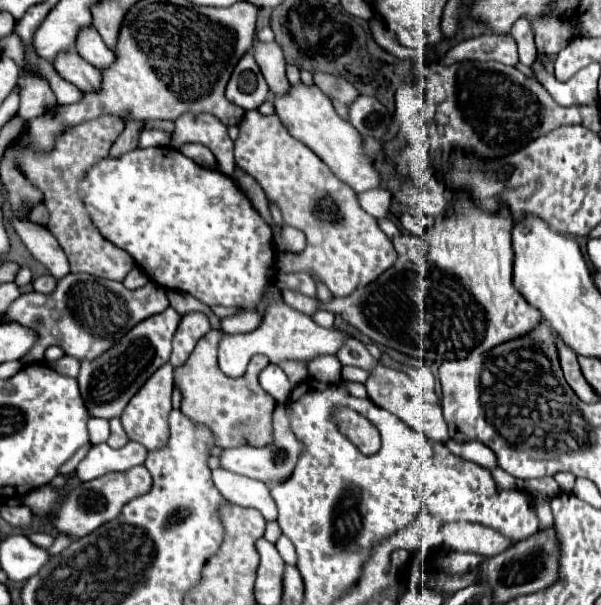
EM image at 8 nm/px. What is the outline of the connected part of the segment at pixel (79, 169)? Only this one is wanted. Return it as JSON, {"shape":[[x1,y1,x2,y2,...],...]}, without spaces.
{"shape":[[100,116,96,120,80,122,72,128,66,128,58,134,54,146,50,152,42,154,40,150,34,150,32,146,24,146,22,154,18,154,18,168,32,186,38,186,44,192,44,206,48,210,48,224,46,228,52,232,52,236,62,246,64,254,70,262,70,272,86,272,98,278,116,280,122,282,126,274,134,268,134,260,124,250,110,244,106,238,100,236,100,232,94,228,92,220,86,214,84,204,78,198,78,184,86,176,86,170,100,162,104,156,108,156,110,146,116,142,116,138,122,132,122,120,118,116]]}

